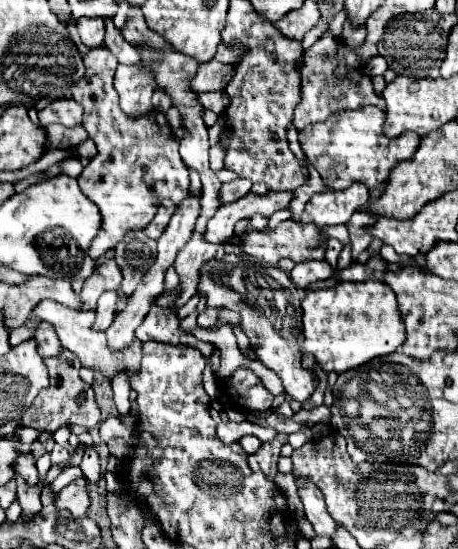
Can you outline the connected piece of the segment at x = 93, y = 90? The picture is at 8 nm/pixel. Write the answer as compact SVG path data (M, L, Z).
M94 49L84 57L84 77L72 87L72 99L84 107L82 125L96 143L98 153L84 167L78 183L84 195L102 209L102 227L90 247L94 259L112 251L128 231L144 229L158 213L162 199L180 203L188 197L188 167L178 155L178 139L162 115L162 127L156 113L146 117L126 117L118 105L118 93L112 85L116 57L108 49Z

